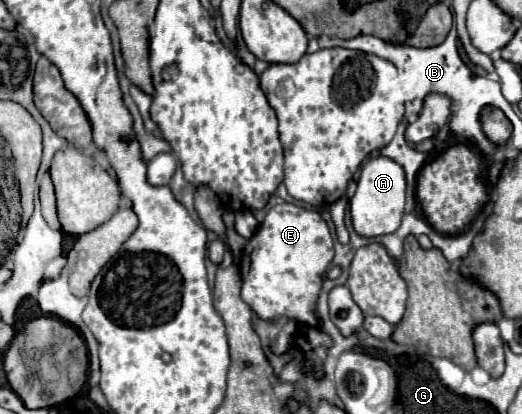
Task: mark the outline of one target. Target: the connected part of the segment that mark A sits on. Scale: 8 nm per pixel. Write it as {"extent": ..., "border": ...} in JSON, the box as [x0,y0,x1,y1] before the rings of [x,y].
{"extent":[350,155,406,237],"border":[[[376,155],[368,159],[362,167],[358,189],[350,199],[352,223],[356,233],[364,237],[376,237],[376,235],[386,235],[396,231],[404,215],[404,195],[406,195],[406,177],[402,165],[398,165],[396,161],[384,155]]]}

